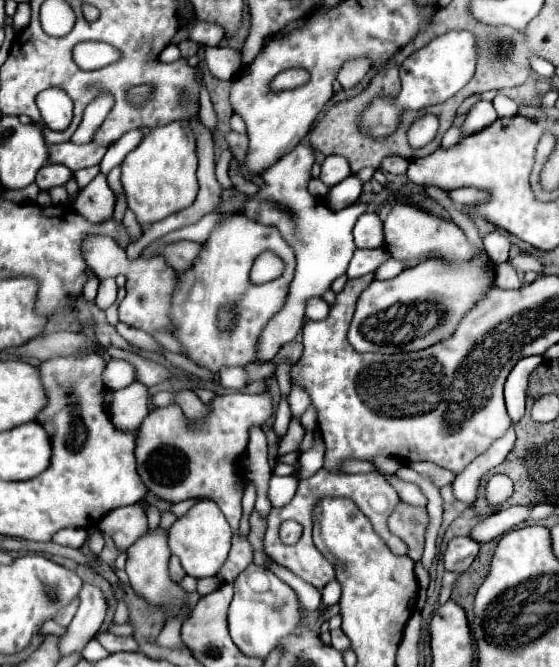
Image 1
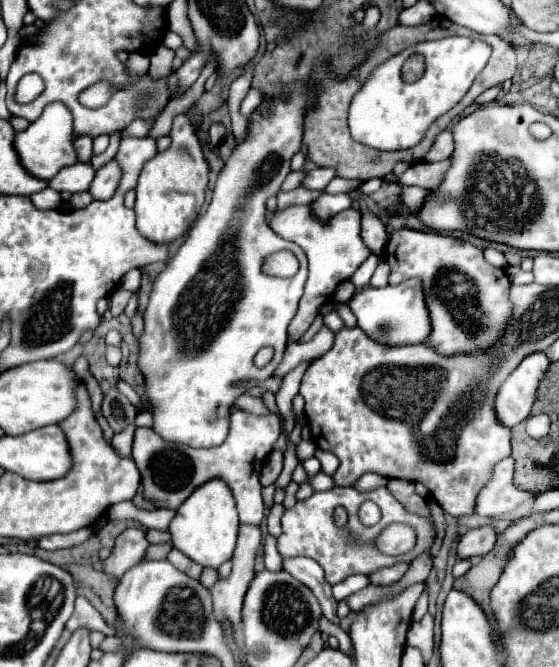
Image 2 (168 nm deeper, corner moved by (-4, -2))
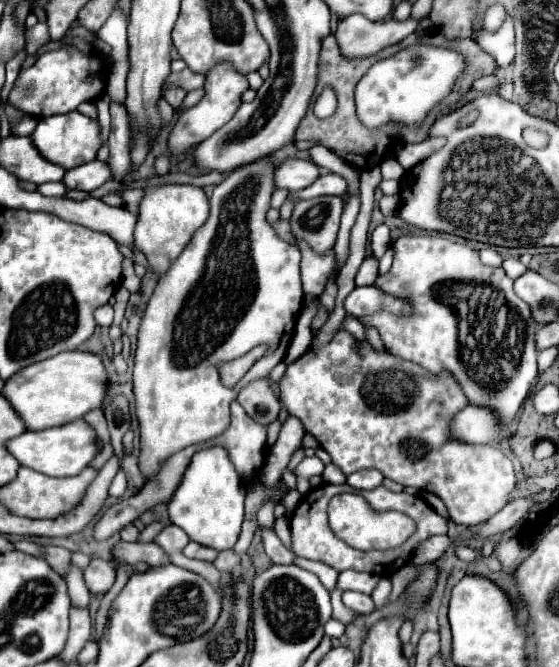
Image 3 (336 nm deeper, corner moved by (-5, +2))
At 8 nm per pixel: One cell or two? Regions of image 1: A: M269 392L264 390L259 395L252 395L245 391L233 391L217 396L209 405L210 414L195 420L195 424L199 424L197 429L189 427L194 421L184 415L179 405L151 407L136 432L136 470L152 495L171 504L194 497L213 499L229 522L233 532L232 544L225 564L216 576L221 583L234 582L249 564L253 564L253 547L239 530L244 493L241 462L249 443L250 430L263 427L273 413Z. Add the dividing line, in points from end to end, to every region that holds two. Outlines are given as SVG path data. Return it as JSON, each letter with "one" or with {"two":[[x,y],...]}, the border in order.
{"A":"one"}

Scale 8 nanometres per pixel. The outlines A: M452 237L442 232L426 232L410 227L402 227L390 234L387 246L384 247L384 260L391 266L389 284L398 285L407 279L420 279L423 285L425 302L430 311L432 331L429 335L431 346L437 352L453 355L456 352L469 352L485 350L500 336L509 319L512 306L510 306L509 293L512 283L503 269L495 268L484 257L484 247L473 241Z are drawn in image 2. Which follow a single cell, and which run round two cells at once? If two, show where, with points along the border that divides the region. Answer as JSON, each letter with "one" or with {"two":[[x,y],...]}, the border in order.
{"A":"one"}

